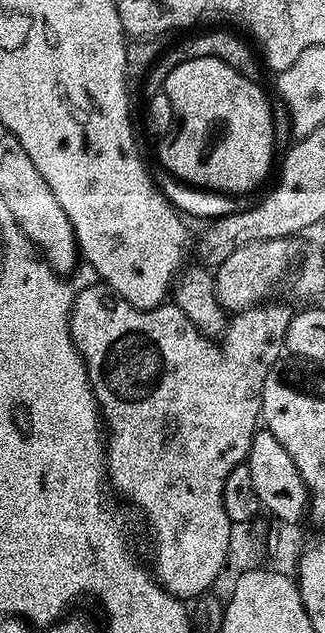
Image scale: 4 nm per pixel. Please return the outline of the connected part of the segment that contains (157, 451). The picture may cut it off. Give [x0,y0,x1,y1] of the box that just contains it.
[69,281,295,601]

